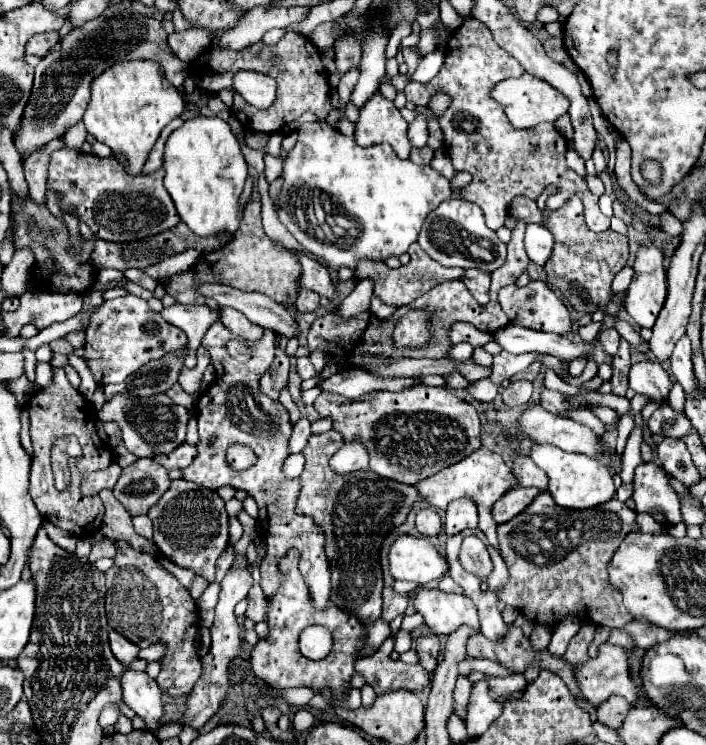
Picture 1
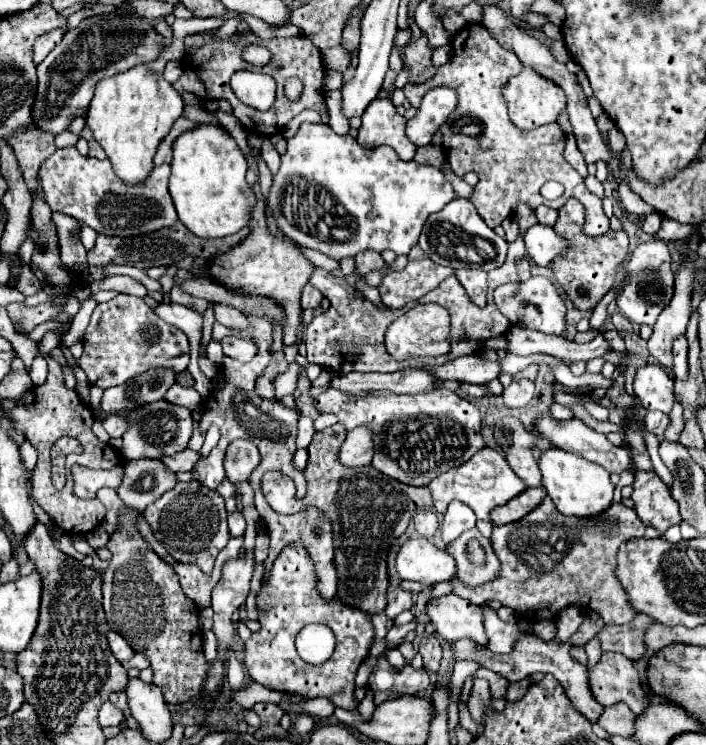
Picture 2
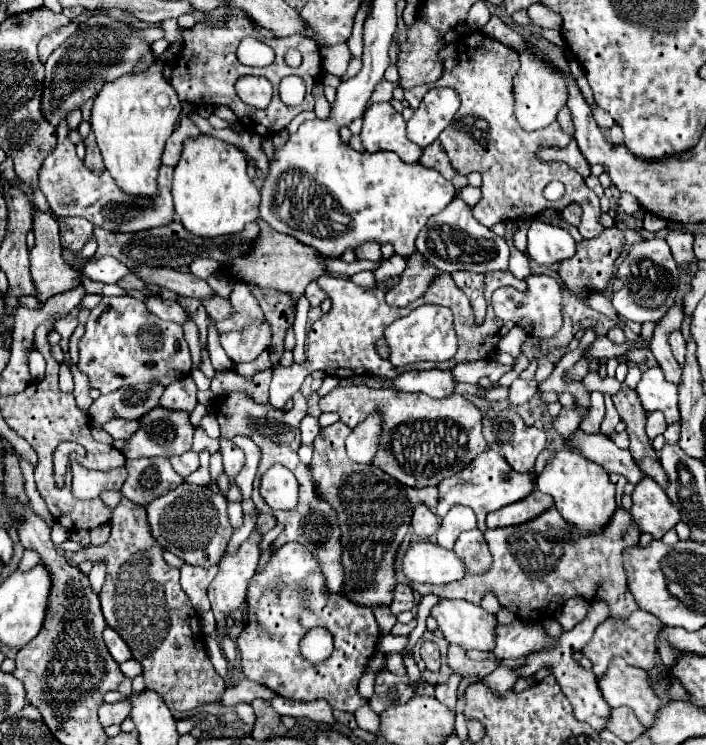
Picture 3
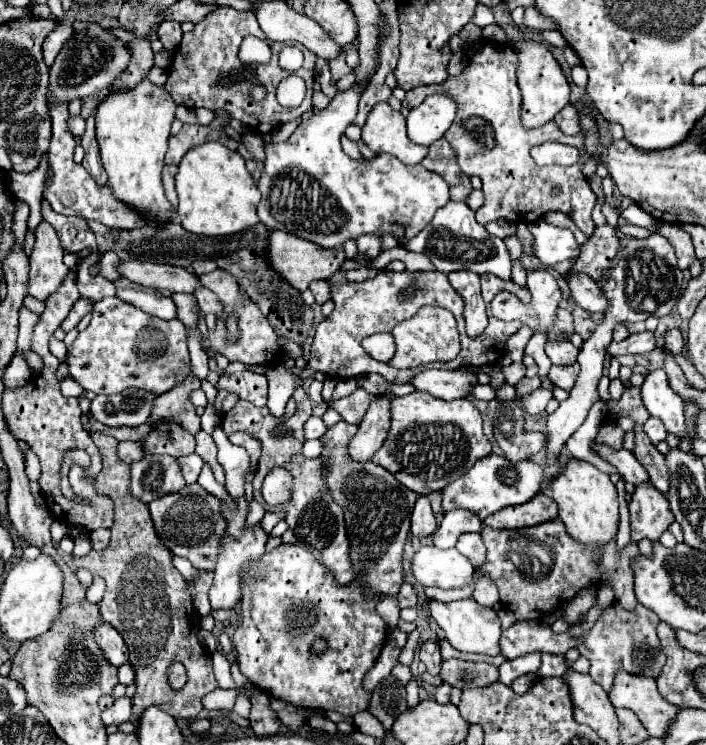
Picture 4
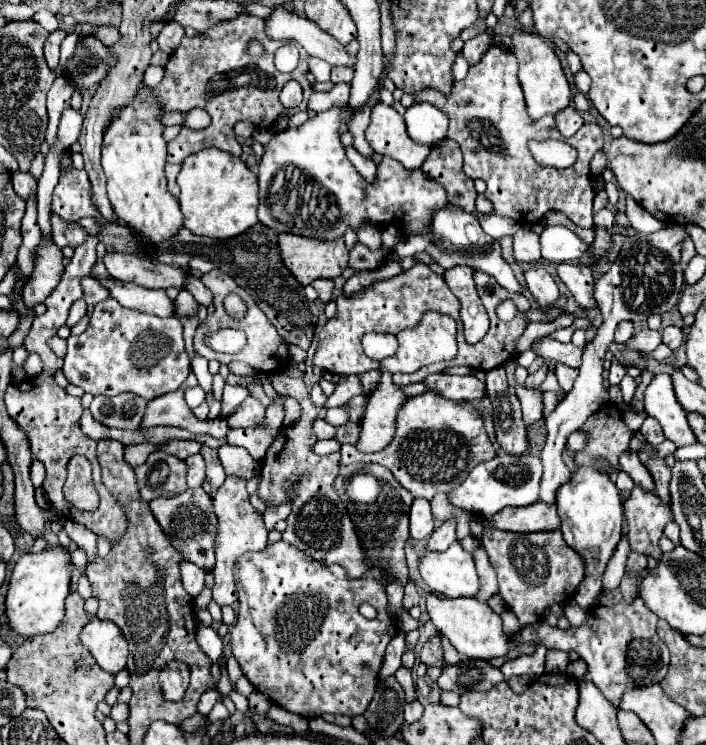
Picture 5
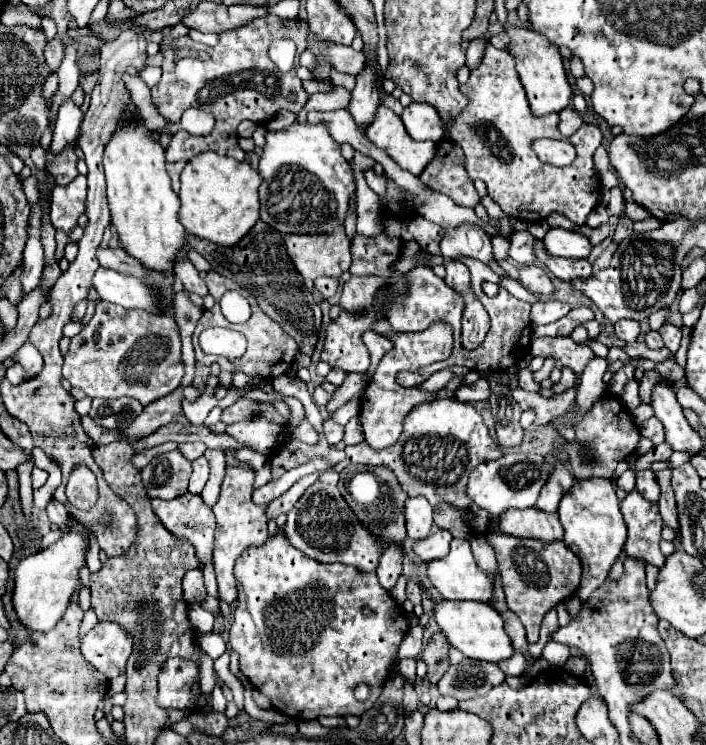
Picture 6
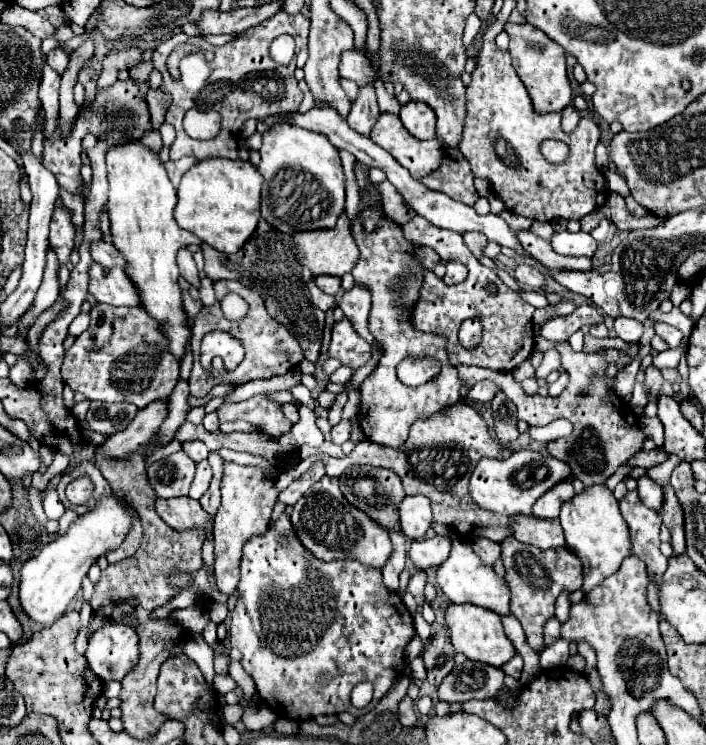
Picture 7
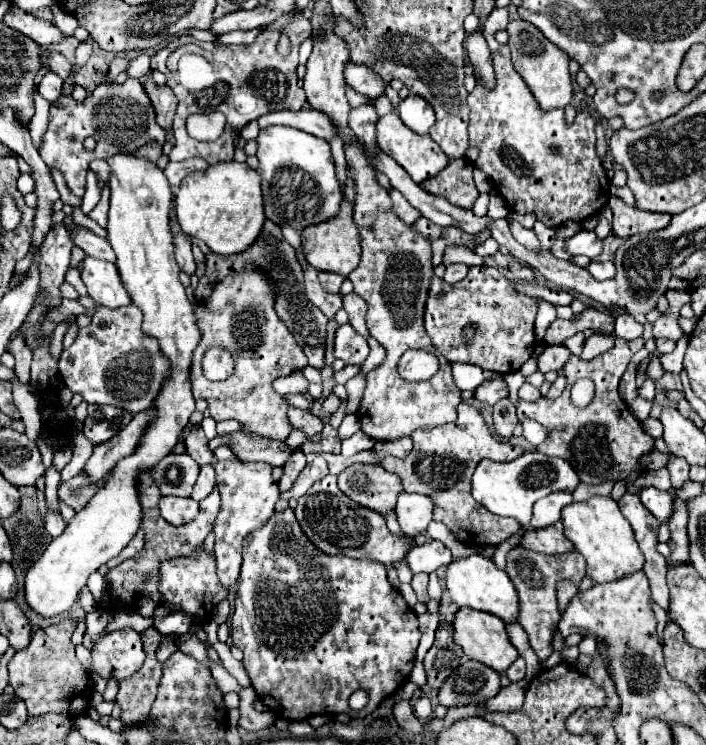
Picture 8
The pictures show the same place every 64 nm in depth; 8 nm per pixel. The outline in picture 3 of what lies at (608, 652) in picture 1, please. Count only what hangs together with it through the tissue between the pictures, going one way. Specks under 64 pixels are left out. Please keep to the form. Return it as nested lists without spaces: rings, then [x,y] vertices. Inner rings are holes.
[[[620,656],[612,658],[612,664],[608,664],[608,672],[604,674],[606,676],[598,676],[602,698],[612,708],[628,706],[644,726],[652,726],[654,714],[662,702],[656,698],[648,674],[640,668],[624,664]]]

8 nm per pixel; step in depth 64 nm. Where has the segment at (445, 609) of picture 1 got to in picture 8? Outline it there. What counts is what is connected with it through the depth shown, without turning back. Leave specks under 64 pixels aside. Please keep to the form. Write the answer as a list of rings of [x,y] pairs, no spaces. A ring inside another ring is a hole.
[[[460,608],[454,614],[452,628],[454,628],[454,640],[464,650],[464,654],[472,660],[478,660],[494,668],[496,672],[506,672],[506,668],[518,658],[518,650],[508,640],[504,622],[498,616],[492,616],[490,612],[480,612],[474,608]]]

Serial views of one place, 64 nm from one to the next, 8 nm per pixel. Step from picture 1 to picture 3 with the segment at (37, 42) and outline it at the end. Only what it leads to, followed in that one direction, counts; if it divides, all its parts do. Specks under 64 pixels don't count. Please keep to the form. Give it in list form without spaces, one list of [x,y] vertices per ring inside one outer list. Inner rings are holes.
[[[72,22],[70,24],[66,24],[66,26],[62,26],[62,28],[58,28],[58,30],[54,30],[52,34],[48,34],[48,36],[44,36],[42,40],[40,40],[40,44],[38,44],[38,56],[40,56],[40,62],[44,64],[46,60],[48,60],[48,56],[72,34],[72,32],[76,32],[78,30],[78,26],[74,26]]]

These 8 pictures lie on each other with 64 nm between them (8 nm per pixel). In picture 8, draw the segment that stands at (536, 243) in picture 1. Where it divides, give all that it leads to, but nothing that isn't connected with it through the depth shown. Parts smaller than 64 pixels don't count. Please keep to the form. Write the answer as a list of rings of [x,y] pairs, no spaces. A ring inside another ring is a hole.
[[[580,230],[578,234],[574,234],[572,238],[564,240],[564,248],[568,254],[576,256],[576,254],[584,254],[590,260],[594,260],[600,252],[602,252],[602,240],[594,234],[594,232],[586,232]]]

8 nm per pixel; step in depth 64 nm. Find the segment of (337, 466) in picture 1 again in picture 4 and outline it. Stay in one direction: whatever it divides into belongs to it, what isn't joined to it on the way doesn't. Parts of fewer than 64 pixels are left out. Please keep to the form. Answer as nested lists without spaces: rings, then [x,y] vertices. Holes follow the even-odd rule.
[[[386,392],[378,400],[374,400],[364,420],[358,424],[356,436],[352,436],[352,440],[348,442],[348,452],[354,460],[370,460],[386,440],[390,428],[390,396],[392,394]]]

